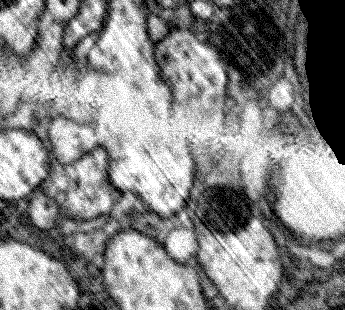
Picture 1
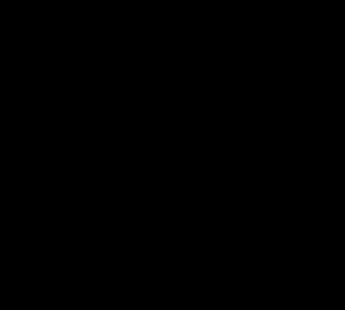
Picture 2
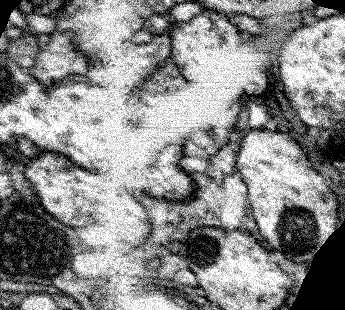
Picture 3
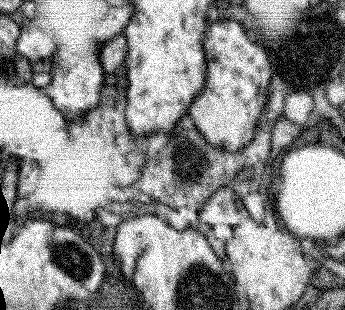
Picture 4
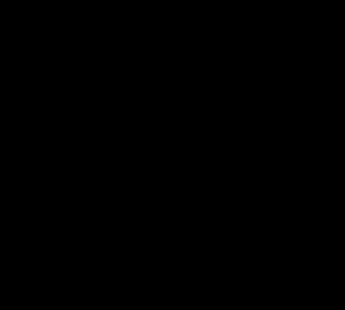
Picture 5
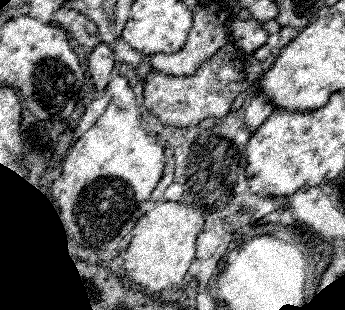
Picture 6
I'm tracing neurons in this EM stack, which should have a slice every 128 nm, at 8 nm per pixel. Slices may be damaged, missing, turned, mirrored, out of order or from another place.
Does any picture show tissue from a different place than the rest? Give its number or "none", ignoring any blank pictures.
none

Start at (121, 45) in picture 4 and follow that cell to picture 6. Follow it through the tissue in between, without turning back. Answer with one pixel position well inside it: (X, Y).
(247, 37)

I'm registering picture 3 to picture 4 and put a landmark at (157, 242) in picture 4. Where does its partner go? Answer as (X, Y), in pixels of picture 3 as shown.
(258, 165)

